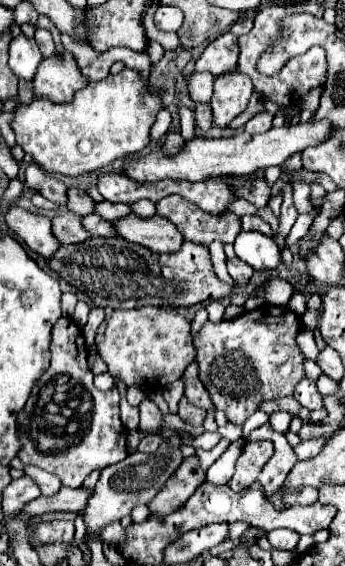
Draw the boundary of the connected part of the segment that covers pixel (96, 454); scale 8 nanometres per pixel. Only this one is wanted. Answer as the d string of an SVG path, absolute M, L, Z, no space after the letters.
M60 317L52 327L52 343L50 343L52 359L48 371L42 375L42 379L34 385L30 393L30 401L26 403L26 409L18 415L18 435L22 441L22 453L18 455L24 465L36 465L48 473L54 473L60 477L64 487L82 487L84 479L96 471L104 469L108 465L114 465L122 459L126 459L126 427L120 421L120 391L114 387L112 391L98 391L92 383L92 371L86 363L86 343L82 337L82 329L70 319Z

